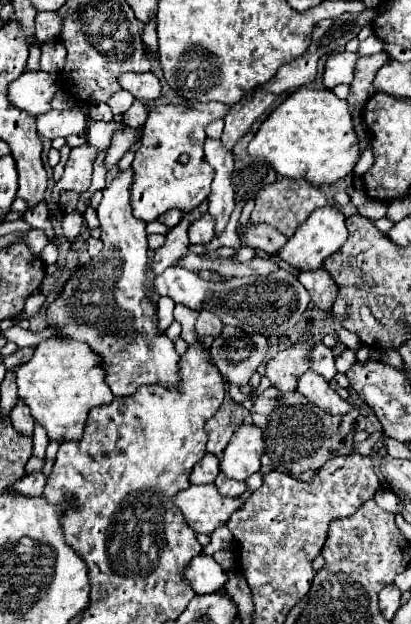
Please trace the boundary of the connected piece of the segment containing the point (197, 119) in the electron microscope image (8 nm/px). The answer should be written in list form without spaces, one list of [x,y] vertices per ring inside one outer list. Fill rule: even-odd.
[[[209,102],[195,104],[191,108],[185,106],[155,106],[141,134],[141,146],[135,152],[135,160],[131,164],[135,172],[135,180],[131,182],[131,206],[133,214],[145,222],[157,220],[157,216],[165,214],[171,208],[179,208],[181,212],[193,212],[209,194],[215,170],[207,164],[203,156],[205,128],[209,122],[217,118],[225,118],[229,112],[229,104]],[[189,154],[187,164],[179,164],[177,156]]]

